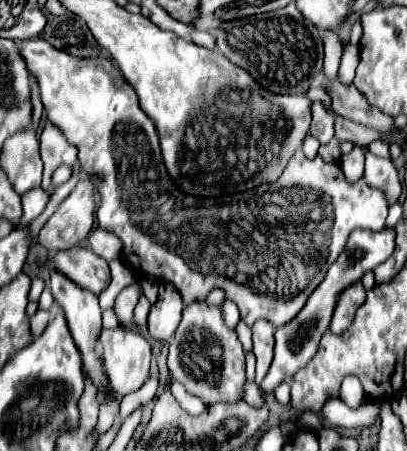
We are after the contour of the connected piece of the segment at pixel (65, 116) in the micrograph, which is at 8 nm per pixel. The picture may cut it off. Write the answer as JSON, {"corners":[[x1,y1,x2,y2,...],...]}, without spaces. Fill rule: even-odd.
{"corners":[[42,38,16,40,16,48,20,58,26,62,30,76,38,80,46,118,78,148,82,170,86,174,102,176,98,190,100,208,96,212,98,226,116,234,124,242,124,258,136,268,136,272,176,284,184,304,198,298,204,300,214,288,222,288,226,290,226,298,238,304,240,316,248,326,260,318,266,318,280,328,296,318,304,308,308,296,318,288,318,284,326,278,328,268,342,254,352,230,376,226,372,231,377,232,384,228,388,216,388,200,384,190,368,186,364,178,358,182,348,182,340,162,324,162,320,156,306,160,300,150,294,152,282,176,272,184,260,184,252,190,218,200,190,200,182,194,174,194,178,190,170,182,162,164,154,122,140,110,134,88,110,60,72,58,66,52,52,48],[308,188,326,192,328,200,324,200,324,194,308,194]]}

